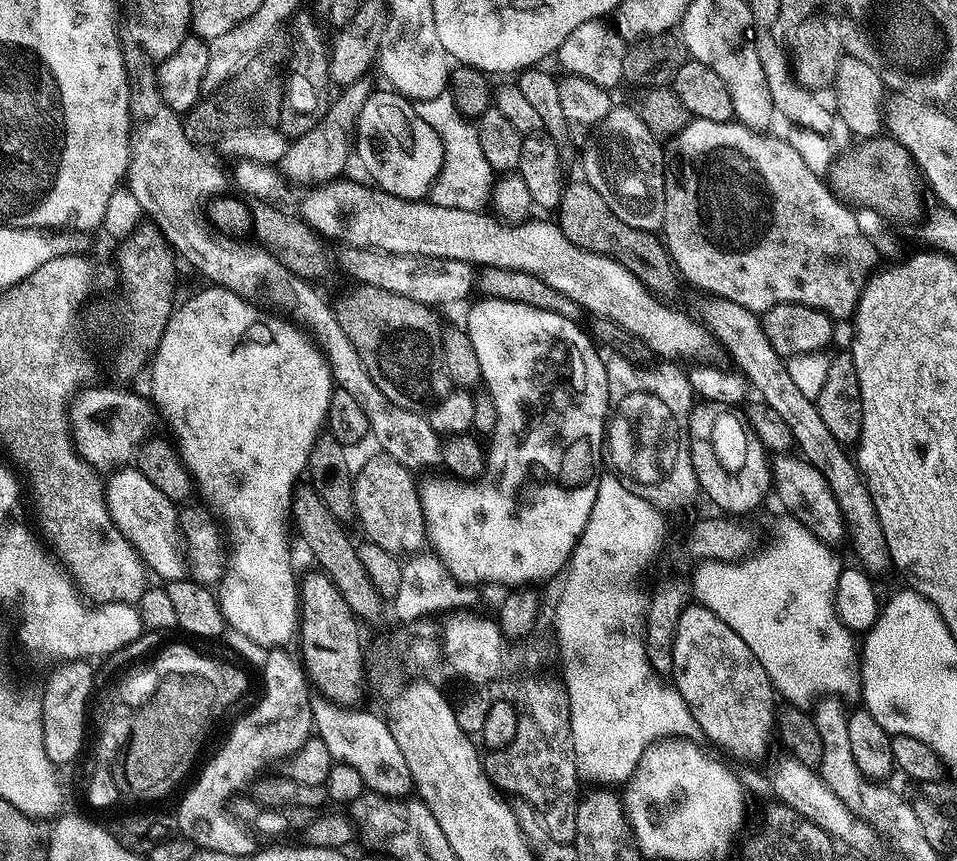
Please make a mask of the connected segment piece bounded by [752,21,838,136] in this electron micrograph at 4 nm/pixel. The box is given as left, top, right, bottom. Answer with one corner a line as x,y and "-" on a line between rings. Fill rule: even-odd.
752,21
752,41
761,63
762,72
766,75
767,88
770,90
773,111
786,119
787,123
816,133
828,136
838,126
837,96
835,89
823,88
810,91
795,82
792,75
791,61
787,49
776,38
773,25
761,21

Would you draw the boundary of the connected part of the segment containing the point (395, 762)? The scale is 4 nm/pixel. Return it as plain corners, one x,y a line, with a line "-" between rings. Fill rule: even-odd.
321,696
313,699
312,708
315,733
325,743
333,761
353,766
369,791
396,799
403,799
413,791
406,758
381,715
360,712
361,709
335,704

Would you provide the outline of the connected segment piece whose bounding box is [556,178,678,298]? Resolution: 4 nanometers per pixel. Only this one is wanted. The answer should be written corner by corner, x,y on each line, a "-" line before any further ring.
582,178
563,187
556,216
566,238
583,250
608,256
634,273
656,296
670,298
676,290
678,274
664,242
652,232
627,226
606,204
606,200

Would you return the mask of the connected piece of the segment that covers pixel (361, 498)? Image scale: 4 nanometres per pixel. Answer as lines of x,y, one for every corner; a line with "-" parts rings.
375,454
355,473
352,481
354,490
354,516
364,527
371,543
382,546
397,554
416,554
425,547
426,529
424,511
420,505
420,489
412,481
413,473
394,458

